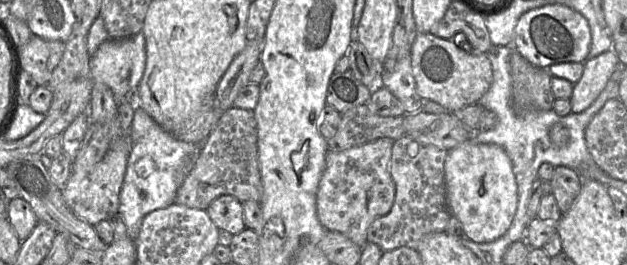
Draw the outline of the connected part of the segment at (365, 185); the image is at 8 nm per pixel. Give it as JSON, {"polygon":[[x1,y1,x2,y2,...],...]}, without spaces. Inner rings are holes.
{"polygon":[[384,137,342,151,329,150,326,155,325,169,316,194,317,217,326,230,345,235,362,249,368,243,369,226,375,219,388,214,394,204,395,183,390,172,394,142,393,139]]}

